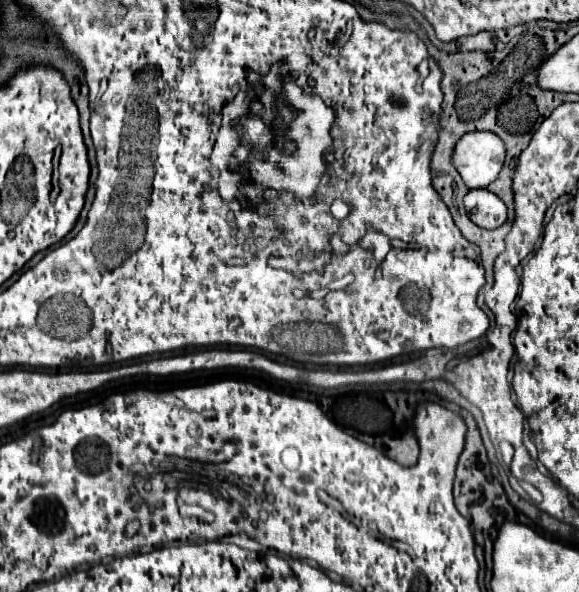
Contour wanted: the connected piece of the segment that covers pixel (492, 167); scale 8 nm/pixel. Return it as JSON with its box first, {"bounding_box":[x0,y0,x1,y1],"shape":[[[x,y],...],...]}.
{"bounding_box":[452,132,504,188],"shape":[[[468,132],[456,142],[452,164],[468,188],[486,188],[504,166],[504,142],[492,132]]]}

